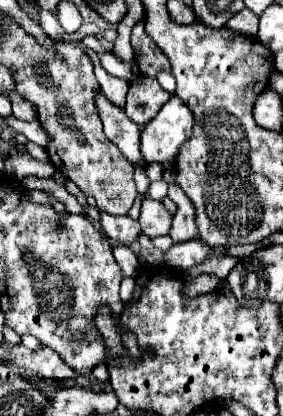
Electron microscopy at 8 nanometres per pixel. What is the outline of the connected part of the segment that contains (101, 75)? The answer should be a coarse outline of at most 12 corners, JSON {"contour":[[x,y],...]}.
{"contour":[[92,49],[86,53],[96,63],[96,79],[102,93],[124,109],[130,83],[108,75]]}

